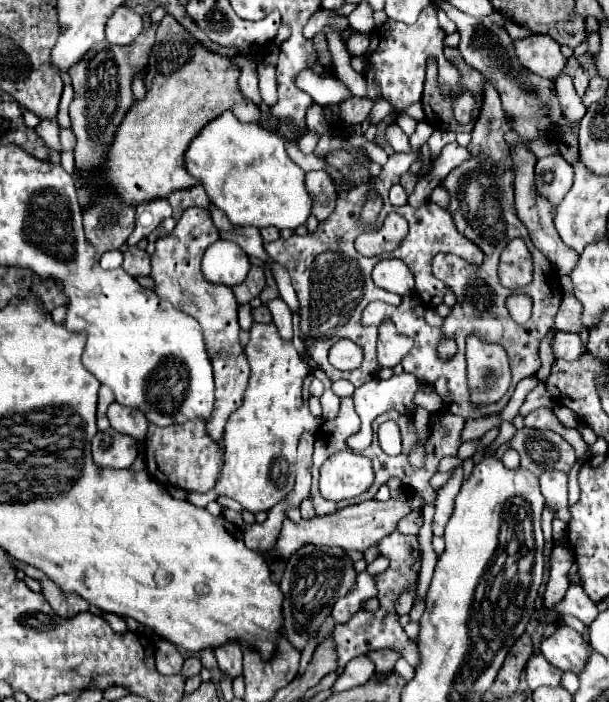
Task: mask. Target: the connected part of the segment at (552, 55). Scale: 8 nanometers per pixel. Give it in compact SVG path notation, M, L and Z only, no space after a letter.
M535 34L535 36L515 42L517 58L521 60L521 64L533 70L533 74L539 74L549 80L555 80L567 64L559 48L561 46L553 38L543 36L543 34Z

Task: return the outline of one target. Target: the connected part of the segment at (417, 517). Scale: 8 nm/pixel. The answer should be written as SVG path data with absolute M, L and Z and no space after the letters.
M411 512L411 514L407 514L405 518L403 518L403 522L399 520L399 524L397 524L397 532L405 532L405 534L417 534L419 532L419 528L421 528L421 524L423 524L423 516L421 516L421 512Z

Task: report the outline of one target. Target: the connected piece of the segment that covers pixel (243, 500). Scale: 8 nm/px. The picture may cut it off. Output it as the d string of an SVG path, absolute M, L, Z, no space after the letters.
M253 324L245 354L251 376L241 408L229 416L225 426L225 464L221 478L209 492L187 492L187 500L201 508L219 496L237 500L249 512L269 510L275 502L281 502L295 484L299 436L319 426L319 418L309 412L311 368L291 342L279 338L275 324Z

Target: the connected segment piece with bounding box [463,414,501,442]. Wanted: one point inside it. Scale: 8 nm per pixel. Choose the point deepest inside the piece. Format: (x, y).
(474, 429)

